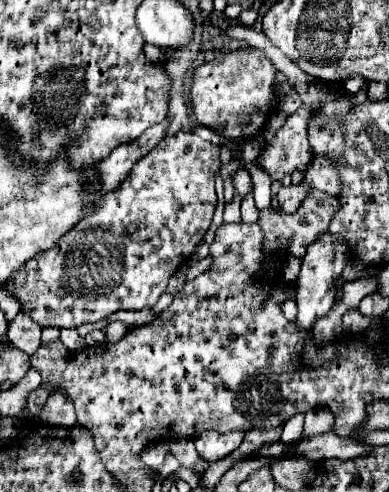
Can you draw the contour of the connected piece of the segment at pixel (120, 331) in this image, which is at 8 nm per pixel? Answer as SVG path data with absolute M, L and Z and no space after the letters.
M112 322L112 324L108 324L108 328L106 328L106 338L108 338L110 342L118 342L124 334L126 334L126 326L120 324L120 322Z

